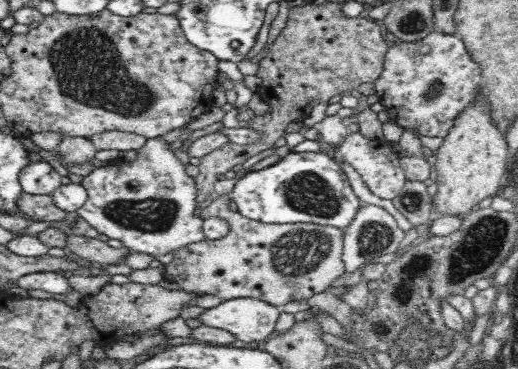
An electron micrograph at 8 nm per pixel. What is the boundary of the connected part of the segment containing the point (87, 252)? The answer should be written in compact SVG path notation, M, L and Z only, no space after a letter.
M77 234L68 235L65 245L73 253L77 253L77 255L83 257L83 259L97 261L97 263L103 266L121 264L123 263L123 257L132 252L126 247L113 248L97 238Z

